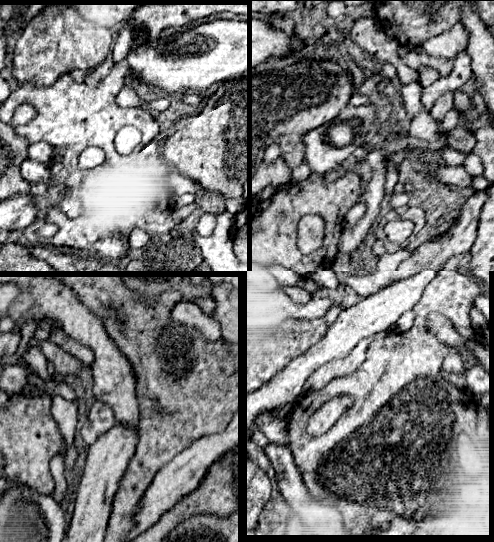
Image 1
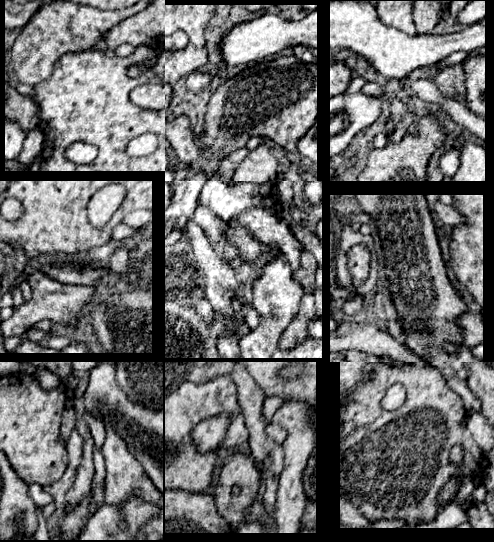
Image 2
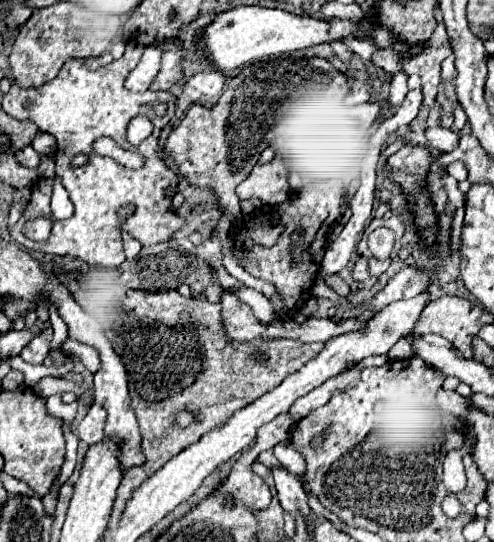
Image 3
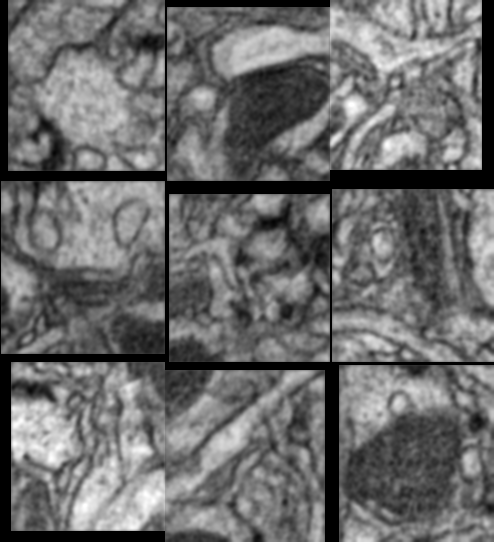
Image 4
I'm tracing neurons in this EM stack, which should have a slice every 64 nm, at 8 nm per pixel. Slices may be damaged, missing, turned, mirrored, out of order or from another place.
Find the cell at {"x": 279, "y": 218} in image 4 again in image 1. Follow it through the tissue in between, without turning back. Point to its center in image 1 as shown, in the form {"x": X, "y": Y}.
{"x": 278, "y": 175}

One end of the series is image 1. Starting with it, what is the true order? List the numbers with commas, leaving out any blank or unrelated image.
1, 3, 4, 2

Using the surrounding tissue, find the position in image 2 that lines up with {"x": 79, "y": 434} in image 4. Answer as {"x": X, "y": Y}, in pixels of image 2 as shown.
{"x": 62, "y": 442}

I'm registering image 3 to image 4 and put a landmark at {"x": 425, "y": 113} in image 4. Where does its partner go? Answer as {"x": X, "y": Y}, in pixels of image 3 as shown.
{"x": 434, "y": 124}

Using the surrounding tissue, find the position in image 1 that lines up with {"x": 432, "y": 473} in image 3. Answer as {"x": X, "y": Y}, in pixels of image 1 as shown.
{"x": 445, "y": 456}

